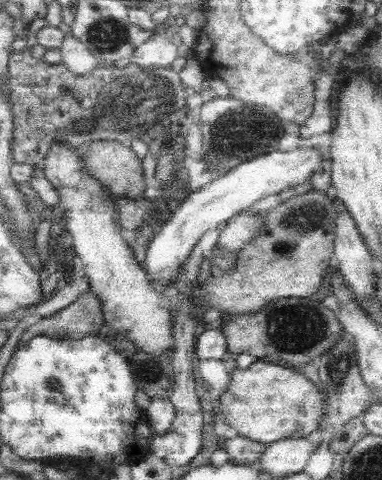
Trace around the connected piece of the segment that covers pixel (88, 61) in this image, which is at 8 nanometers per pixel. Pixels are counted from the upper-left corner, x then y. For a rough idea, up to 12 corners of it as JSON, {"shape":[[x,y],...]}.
{"shape":[[73,33],[61,47],[64,64],[87,74],[102,65]]}

